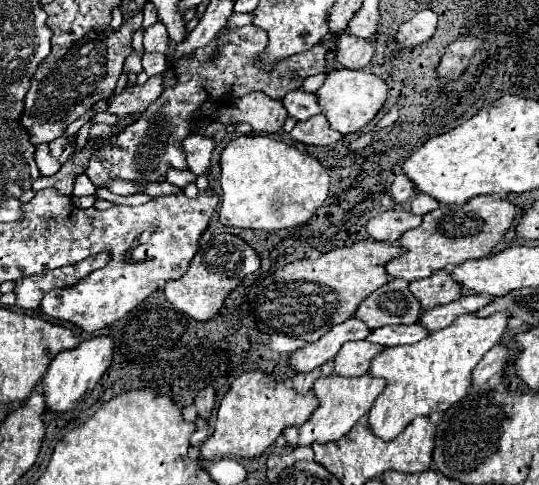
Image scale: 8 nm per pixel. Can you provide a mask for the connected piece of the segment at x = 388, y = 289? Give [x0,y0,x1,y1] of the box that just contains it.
[355,280,423,330]

